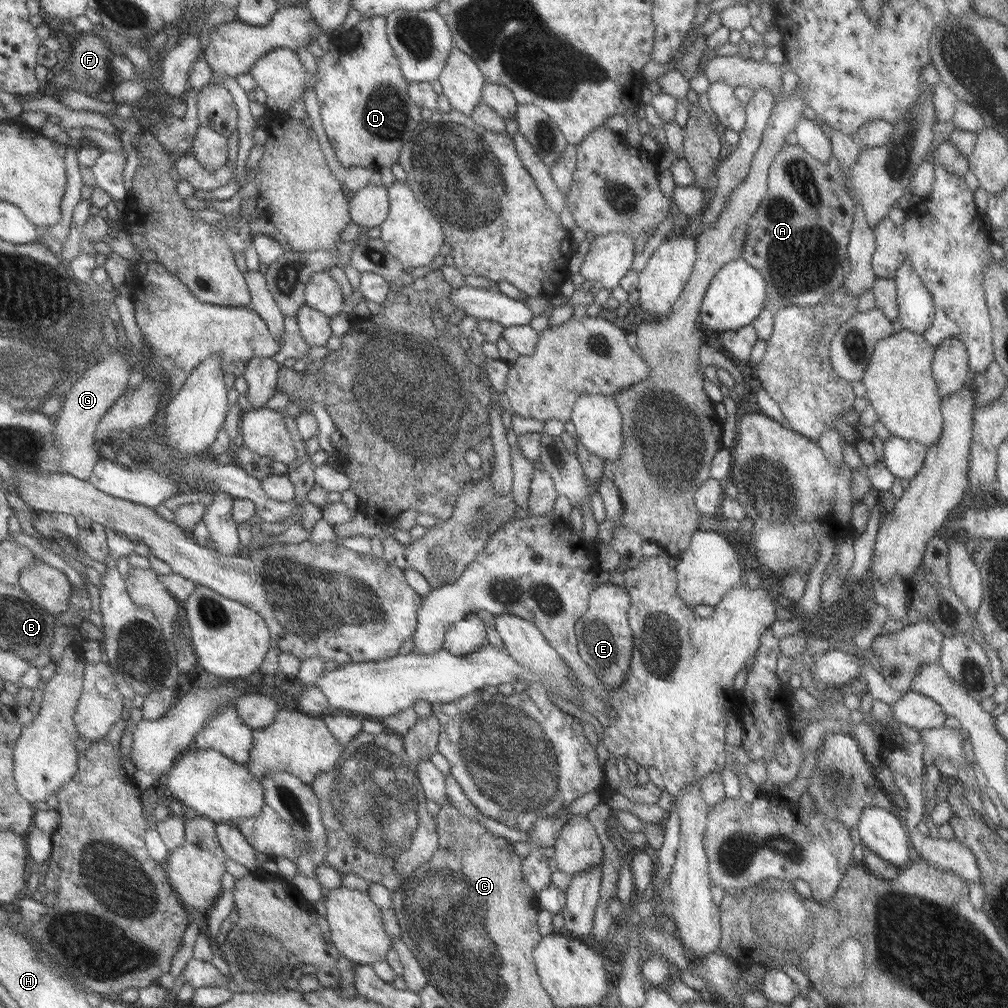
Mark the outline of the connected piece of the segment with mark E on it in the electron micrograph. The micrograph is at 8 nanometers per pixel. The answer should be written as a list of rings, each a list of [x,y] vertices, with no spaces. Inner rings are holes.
[[[610,582],[596,585],[589,593],[584,614],[575,622],[574,633],[578,653],[589,670],[607,688],[615,688],[623,682],[631,656],[632,634],[628,627],[627,609],[629,596],[625,589]]]

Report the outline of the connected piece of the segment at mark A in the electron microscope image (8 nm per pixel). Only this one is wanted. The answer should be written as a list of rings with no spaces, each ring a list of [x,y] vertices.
[[[783,144],[779,152],[775,154],[771,164],[768,168],[768,177],[767,177],[767,190],[766,196],[761,200],[757,210],[755,210],[753,216],[747,220],[747,226],[745,231],[745,238],[743,242],[743,248],[741,252],[740,258],[745,260],[749,266],[753,266],[755,270],[758,270],[763,277],[765,282],[764,291],[765,291],[765,302],[769,304],[769,311],[771,314],[777,311],[779,307],[783,307],[785,305],[795,305],[795,306],[811,306],[817,304],[819,300],[821,300],[822,296],[825,292],[830,292],[835,289],[841,289],[842,281],[844,280],[844,272],[841,268],[841,262],[845,260],[846,254],[846,246],[848,243],[848,236],[850,233],[851,223],[853,222],[853,213],[854,206],[849,196],[849,192],[847,192],[847,188],[845,188],[845,176],[841,174],[841,168],[839,168],[839,164],[837,164],[837,160],[833,160],[833,156],[830,156],[829,160],[823,164],[823,162],[819,162],[814,158],[811,158],[801,147],[797,145],[787,145]]]

